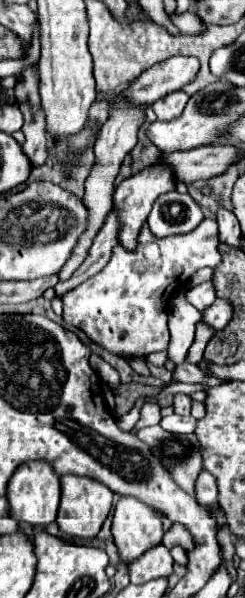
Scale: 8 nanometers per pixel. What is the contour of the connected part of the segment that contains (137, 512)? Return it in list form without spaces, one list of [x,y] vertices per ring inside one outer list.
[[[122,496],[116,502],[112,518],[112,536],[126,564],[136,560],[148,548],[162,542],[164,528],[156,512],[134,496]]]

